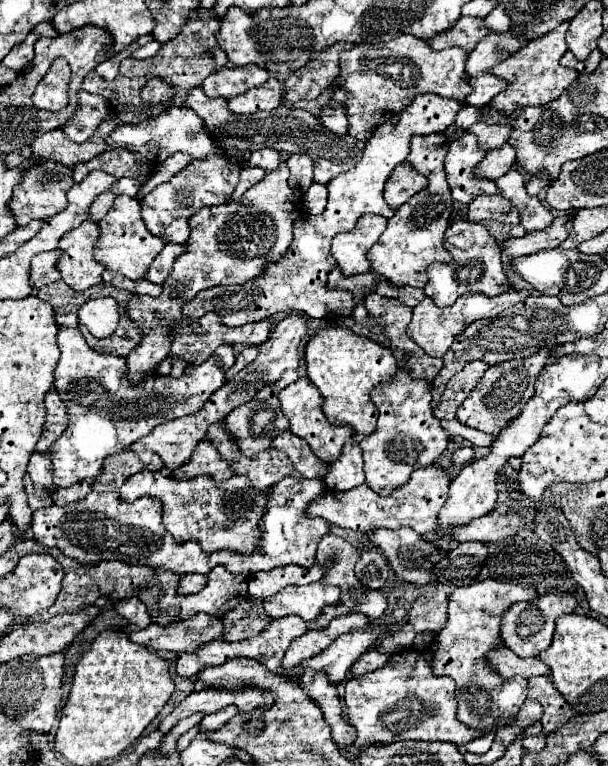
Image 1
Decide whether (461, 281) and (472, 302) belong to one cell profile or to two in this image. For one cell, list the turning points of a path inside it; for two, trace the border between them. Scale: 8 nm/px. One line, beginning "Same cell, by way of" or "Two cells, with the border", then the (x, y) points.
Two cells, with the border (444, 308), (453, 305), (460, 295), (469, 292), (478, 292), (488, 297), (499, 295)

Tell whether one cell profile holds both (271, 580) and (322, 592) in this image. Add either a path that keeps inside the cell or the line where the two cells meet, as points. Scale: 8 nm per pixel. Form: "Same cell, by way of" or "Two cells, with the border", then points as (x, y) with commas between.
Two cells, with the border (263, 602), (266, 599), (268, 599), (268, 597), (275, 595), (280, 589), (284, 589), (284, 587), (289, 587), (290, 585), (304, 586), (322, 580)

